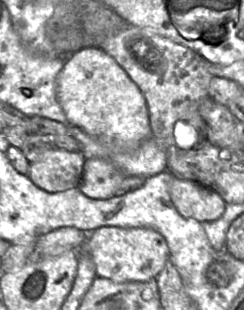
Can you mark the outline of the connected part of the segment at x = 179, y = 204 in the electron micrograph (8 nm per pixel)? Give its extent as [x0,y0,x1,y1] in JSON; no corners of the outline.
[169,176,226,223]

